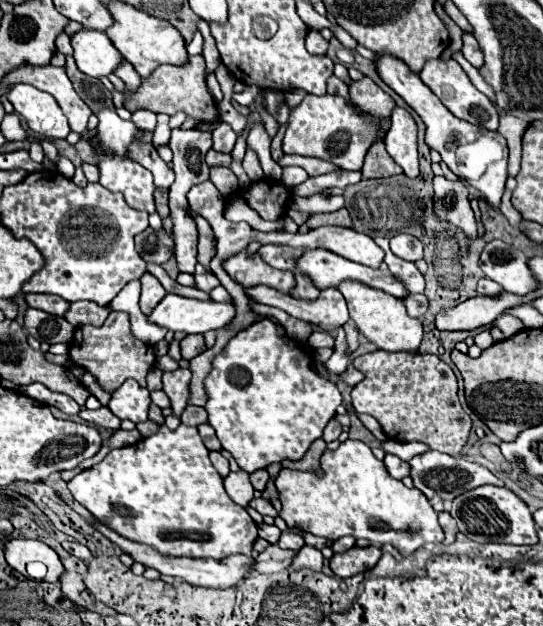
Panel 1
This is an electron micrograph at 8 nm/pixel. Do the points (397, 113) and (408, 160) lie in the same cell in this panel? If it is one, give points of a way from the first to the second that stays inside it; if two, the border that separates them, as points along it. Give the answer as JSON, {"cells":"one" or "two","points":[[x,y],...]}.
{"cells":"one","points":[[411,156]]}

